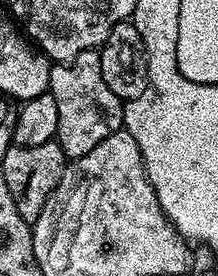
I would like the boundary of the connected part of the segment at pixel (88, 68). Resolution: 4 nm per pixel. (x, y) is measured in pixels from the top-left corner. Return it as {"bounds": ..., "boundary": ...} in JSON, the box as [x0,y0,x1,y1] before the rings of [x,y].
{"bounds":[48,50,124,161],"boundary":[[[97,50],[85,51],[75,59],[55,62],[50,68],[48,94],[56,97],[56,109],[60,113],[56,142],[70,161],[92,153],[104,137],[124,127],[116,93],[107,72],[106,75],[102,72],[102,59],[98,54]]]}

